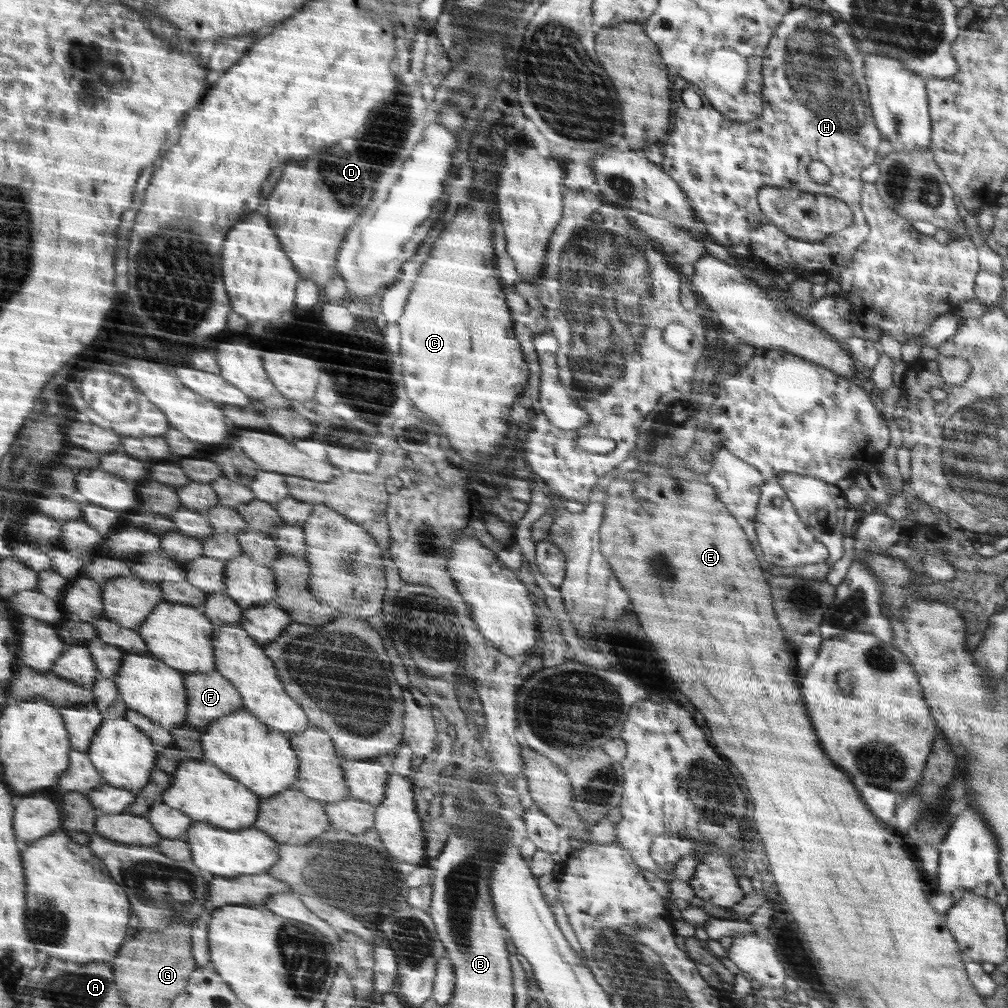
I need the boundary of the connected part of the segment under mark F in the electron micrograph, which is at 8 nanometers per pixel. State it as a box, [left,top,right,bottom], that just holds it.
[186,670,244,733]

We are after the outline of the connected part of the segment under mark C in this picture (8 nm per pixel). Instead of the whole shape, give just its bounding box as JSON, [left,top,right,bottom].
[398,202,528,460]

